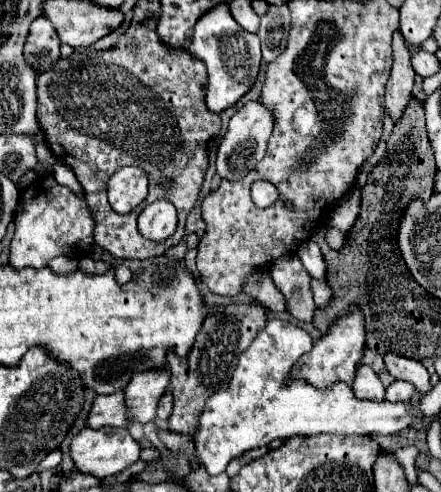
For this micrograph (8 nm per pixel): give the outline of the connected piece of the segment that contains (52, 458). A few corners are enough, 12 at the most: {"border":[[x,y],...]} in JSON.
{"border":[[52,450],[40,464],[38,472],[56,468],[62,460],[60,450]]}

